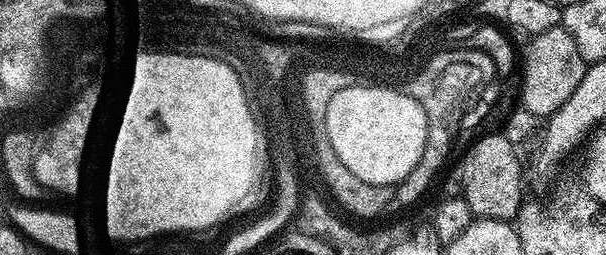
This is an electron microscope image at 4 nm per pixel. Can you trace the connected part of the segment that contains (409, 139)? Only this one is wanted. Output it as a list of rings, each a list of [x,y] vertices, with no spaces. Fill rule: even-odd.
[[[360,88],[358,92],[341,95],[333,107],[333,124],[339,150],[344,153],[341,161],[343,166],[363,182],[371,184],[396,186],[407,178],[411,170],[415,170],[428,138],[427,114],[423,114],[411,102],[403,102],[392,94],[379,94],[378,90],[370,88]]]

